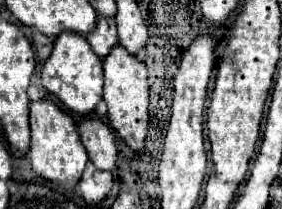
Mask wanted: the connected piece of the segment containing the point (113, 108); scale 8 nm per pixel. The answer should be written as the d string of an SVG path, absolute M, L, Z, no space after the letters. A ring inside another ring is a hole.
M119 43L109 51L103 59L105 71L105 89L103 99L107 101L107 113L111 127L119 133L119 137L131 147L131 151L141 151L147 135L147 105L149 105L149 85L147 85L147 65L133 53L129 53Z

